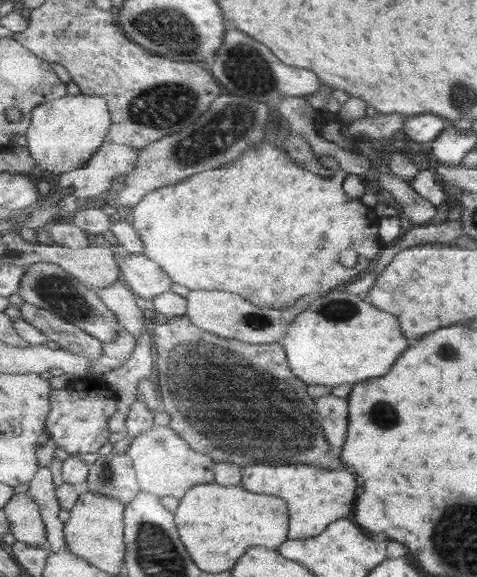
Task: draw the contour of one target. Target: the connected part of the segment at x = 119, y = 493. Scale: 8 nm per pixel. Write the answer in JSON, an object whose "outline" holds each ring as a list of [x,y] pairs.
{"outline":[[[115,450],[99,456],[90,464],[88,482],[83,489],[119,499],[125,506],[130,505],[141,491],[134,460],[127,452],[118,454]]]}

